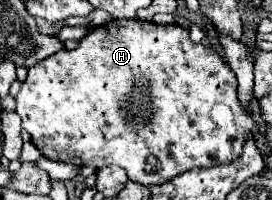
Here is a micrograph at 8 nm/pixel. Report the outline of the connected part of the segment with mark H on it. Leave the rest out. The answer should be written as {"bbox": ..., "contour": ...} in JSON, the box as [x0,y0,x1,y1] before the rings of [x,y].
{"bbox":[16,20,254,184],"contour":[[[112,20],[108,24],[102,24],[98,28],[92,28],[78,44],[76,50],[60,50],[58,54],[38,62],[36,66],[28,68],[28,76],[22,82],[20,92],[16,94],[16,114],[22,118],[22,128],[32,136],[32,144],[38,148],[38,152],[44,158],[68,162],[78,168],[90,166],[94,170],[100,170],[104,166],[120,166],[126,170],[128,180],[138,184],[162,184],[182,172],[188,172],[192,168],[206,168],[216,166],[218,162],[232,162],[242,152],[242,144],[246,136],[250,136],[250,130],[254,128],[254,120],[242,110],[238,96],[236,96],[236,76],[228,62],[222,60],[218,52],[212,48],[206,48],[202,44],[194,44],[188,38],[188,30],[178,24],[156,24],[150,20]]]}

